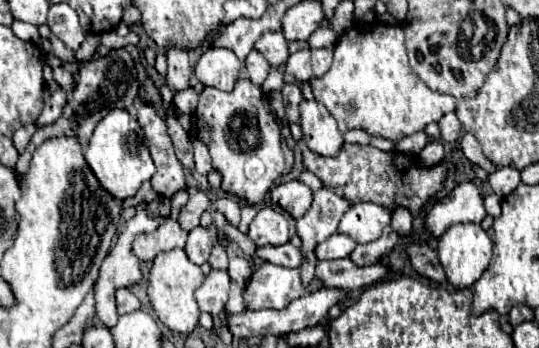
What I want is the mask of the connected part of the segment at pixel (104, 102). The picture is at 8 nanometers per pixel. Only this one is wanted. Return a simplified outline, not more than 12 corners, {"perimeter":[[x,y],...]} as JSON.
{"perimeter":[[126,50],[82,62],[62,116],[40,126],[18,158],[48,138],[88,144],[112,108],[130,108],[138,76]]}

